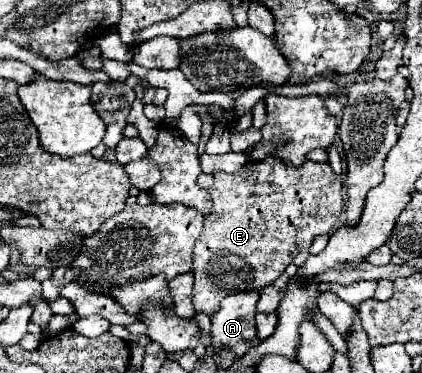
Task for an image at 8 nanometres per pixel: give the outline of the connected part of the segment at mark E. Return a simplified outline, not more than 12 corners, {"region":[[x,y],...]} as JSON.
{"region":[[330,164],[216,172],[196,312],[262,292],[340,222]]}

